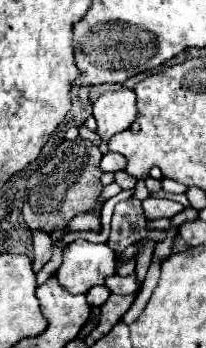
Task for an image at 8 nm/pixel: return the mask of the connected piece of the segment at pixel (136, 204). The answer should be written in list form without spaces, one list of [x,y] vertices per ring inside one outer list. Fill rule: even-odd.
[[[127,199],[117,203],[113,219],[111,219],[111,237],[109,237],[109,247],[115,251],[116,255],[117,274],[125,277],[134,273],[135,261],[121,261],[121,251],[127,245],[143,241],[143,239],[161,243],[167,239],[167,231],[149,227],[141,201]]]

